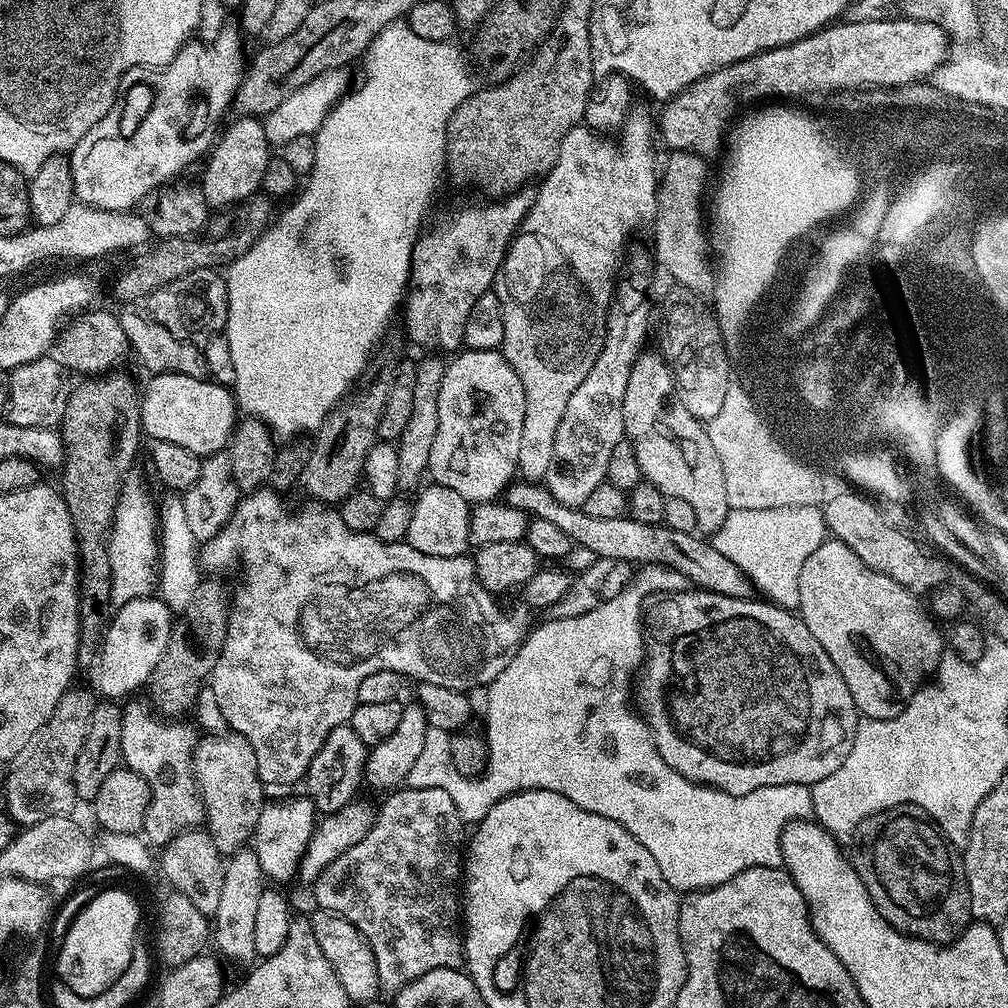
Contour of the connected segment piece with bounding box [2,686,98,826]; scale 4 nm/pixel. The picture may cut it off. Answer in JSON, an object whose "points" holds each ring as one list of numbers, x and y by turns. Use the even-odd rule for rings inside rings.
{"points":[[69,687,62,694,54,714,48,716,47,722,26,742,22,754,13,758,7,769,8,781,2,784,6,794,6,809,13,821,20,826,31,826,46,818,67,816,78,804,74,790,74,762,78,762,78,750,86,742,86,730,90,730,90,714,94,714,98,700,84,688]]}

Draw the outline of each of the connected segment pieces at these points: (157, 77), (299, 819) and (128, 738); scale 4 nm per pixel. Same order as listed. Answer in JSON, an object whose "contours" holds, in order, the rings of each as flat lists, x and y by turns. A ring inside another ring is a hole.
{"contours":[[[225,26,222,34,218,34,212,44,184,44,176,57,163,68,129,68,124,73,124,89,112,101,111,110,90,130,86,130,86,134,73,146,68,156,76,200,79,203,111,212,135,209,139,200,146,199,152,191,155,193,163,189,172,182,167,180,174,179,183,168,190,167,196,159,199,161,211,149,218,136,217,124,223,118,224,111,233,107,236,91,240,89,240,81,244,78,246,55,244,56,244,48,240,45,240,36,242,37,242,32,239,27],[195,106,207,112,207,125,201,127,201,132,184,136]],[[300,794,293,800,276,800,265,803,264,809,258,814,256,830,252,833,251,843,258,858,258,866,262,866,265,877,269,881,277,880,284,884,295,877,298,872,302,854,312,837,318,823,318,813,307,795]],[[140,698,129,699,120,713,120,754,123,763,146,778,146,786,150,786,150,806,146,806,143,839,149,845,163,846,170,843,179,832,199,829,205,823,204,803,192,773,192,755,196,749,198,732,191,723,188,725,184,721,186,719,165,718,151,703,144,701,143,704,136,699]]]}

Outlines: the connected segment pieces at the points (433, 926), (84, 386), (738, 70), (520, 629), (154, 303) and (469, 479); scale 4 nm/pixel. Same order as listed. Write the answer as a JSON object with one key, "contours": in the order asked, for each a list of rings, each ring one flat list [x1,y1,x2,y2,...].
{"contours":[[[404,786,393,791,387,798,389,800,384,805,379,805,376,820,372,823,372,829,366,834,366,838,362,838,362,842,358,842,358,846,350,846,350,850,346,850,346,854,334,858,334,862,330,862,330,866,326,866,323,874,316,879,314,891,316,891,316,900,320,903,317,905,323,911,335,912,337,916,346,918,364,935,366,942,372,947,372,953,376,959,378,978,384,976,384,980,388,980,388,984,392,984,392,968,388,968,388,956,392,956,392,944,400,944,400,940,412,940,412,944,416,944,416,948,424,948,424,952,432,952,432,948,436,948,436,952,440,952,440,960,436,960,436,964,455,968,461,963,464,945,462,943,462,928,458,923,458,885,462,880,462,844,460,848,462,817,454,806,454,798,450,798,450,794,446,794,446,790,441,788,410,788]],[[113,370,99,378,84,378,80,385,68,393,64,419,58,425,58,431,64,438,64,488,62,495,70,510,72,525,76,531,76,551,80,565,80,654,81,665,93,663,106,627,104,607,110,604,110,554,108,553,108,533,116,517,116,507,120,501,120,490,125,483,128,471,136,460,136,451,142,441,140,426,140,405,138,388,130,384,128,376,121,370]],[[889,18,887,20,870,21,870,22,833,22,826,28,819,28,814,34,810,34,806,38,802,38,793,44,787,44,781,48,771,48,765,52,754,54,745,60,739,60,736,64,731,64,725,68,719,68,716,72,711,72,710,75,704,76,701,80,696,80,688,88,684,88,676,96,670,100,663,101,660,112,660,120,658,116,658,136,669,144,669,149,672,150,690,150,690,152,699,157,711,158,710,156,721,155,722,149,726,144,726,133,729,131,728,119,736,112,736,103,741,100,744,104,752,104,755,100,764,100,760,102,768,102,771,96,816,96,819,92,823,94,831,94,838,91,854,91,859,88,900,88,903,84,912,84,916,81,926,81,932,72,938,70,938,66,943,64,948,58,949,38,948,33,944,32,937,26,931,24,929,20,914,20,911,18]],[[268,486,241,495,224,529,214,538,203,541,198,552,198,559,205,569,232,568,240,560,240,568,244,571,244,581,241,582,236,596,234,592,230,600,226,638,220,647,218,662,210,677,210,686,222,710,225,725,242,738,246,738,250,746,254,746,258,774,266,786,296,784,299,780,301,783,307,777,310,762,314,754,322,750,322,742,326,742,326,734,330,734,334,726,342,726,351,721,352,711,357,706,356,695,362,678,375,674,378,670,390,670,400,673,401,677,407,679,409,676,412,682,446,686,450,690,468,694,471,693,471,688,483,689,491,684,494,678,498,678,498,674,502,674,502,670,506,670,506,666,514,658,514,654,520,649,520,645,530,631,529,609,519,606,520,608,512,608,509,612,500,612,499,606,496,605,497,597,487,592,485,588,481,588,476,581,476,571,467,555,434,558,430,554,422,554,414,550,406,542,384,544,371,532,350,530,346,522,342,522,339,511,335,507,312,506,316,508,304,508,301,512,287,512,280,500,283,500,281,493]],[[200,268,197,272,186,274,146,298,147,315,157,320,178,340,203,342,223,333,224,323,228,321,228,286,225,277,211,268]],[[464,350,447,361,442,386,438,390,438,428,430,446,428,472,442,486,450,486,469,505,495,501,518,472,516,459,522,434,522,393,518,376,499,351]]]}

